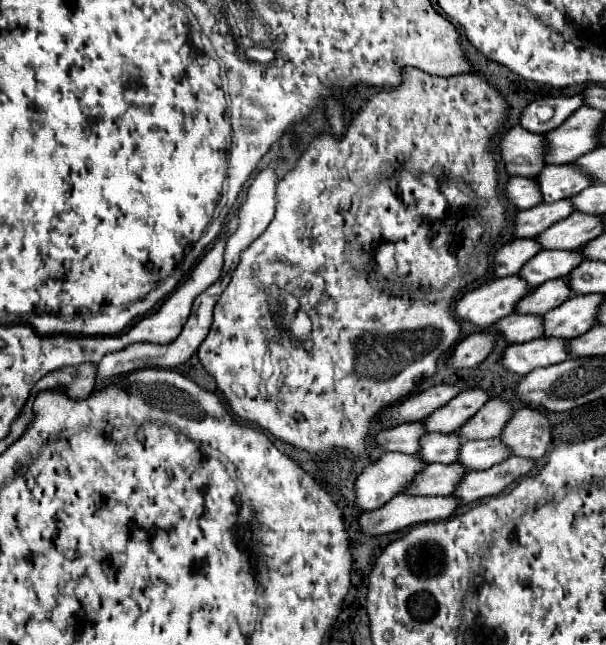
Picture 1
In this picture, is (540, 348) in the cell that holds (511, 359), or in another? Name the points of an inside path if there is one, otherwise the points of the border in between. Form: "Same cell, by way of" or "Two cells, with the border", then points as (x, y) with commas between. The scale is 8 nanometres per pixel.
Same cell, by way of (519, 348)

